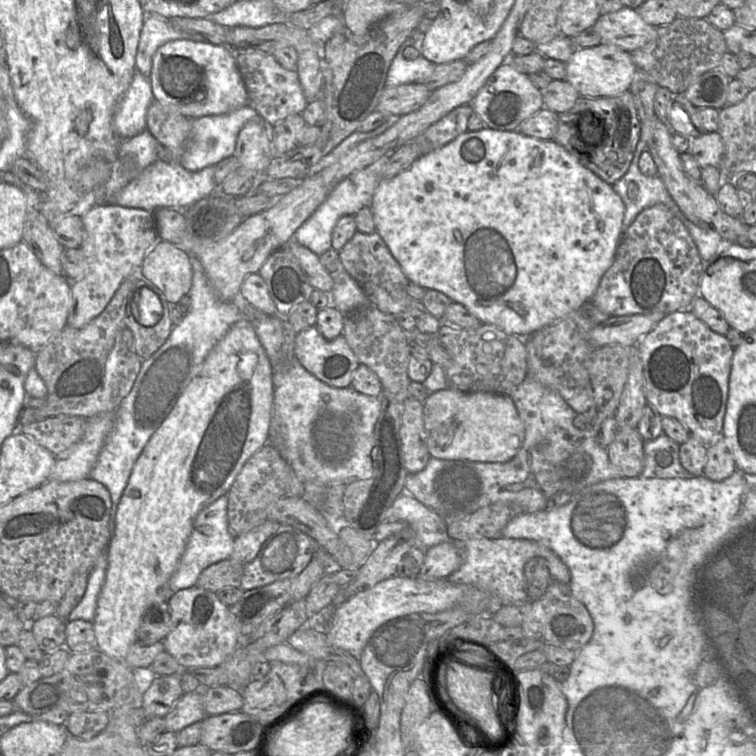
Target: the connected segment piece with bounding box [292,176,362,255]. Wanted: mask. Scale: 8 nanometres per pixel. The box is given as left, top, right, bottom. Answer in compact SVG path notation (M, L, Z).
M348 176L339 182L325 201L295 231L293 240L317 255L332 248L332 231L340 217L356 215L362 200Z

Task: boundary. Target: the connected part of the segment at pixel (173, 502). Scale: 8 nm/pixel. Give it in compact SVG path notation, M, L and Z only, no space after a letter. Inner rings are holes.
M240 321L206 356L200 370L134 464L119 501L115 531L107 547L106 576L93 620L97 650L123 661L130 647L138 641L138 628L146 608L155 601L168 601L175 592L170 587L170 578L183 554L196 516L203 508L227 494L245 463L269 442L273 400L270 360L253 327L246 321Z

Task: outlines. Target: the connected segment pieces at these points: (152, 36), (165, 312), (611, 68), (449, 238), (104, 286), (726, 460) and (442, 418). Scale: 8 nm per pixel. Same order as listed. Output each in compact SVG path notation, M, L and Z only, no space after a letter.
M147 15L140 33L135 61L136 70L150 78L153 56L157 49L177 39L183 39L183 33L176 31L169 19L161 15Z
M140 280L135 285L135 290L141 287L153 290L162 303L162 314L160 319L152 326L143 325L131 315L130 307L126 307L129 329L134 337L134 353L143 361L155 353L167 340L174 325L169 315L169 303L162 292L146 280Z
M599 44L577 49L566 62L566 78L580 97L597 98L619 95L629 90L637 67L629 52L615 45Z
M488 127L478 131L466 131L462 133L446 145L426 155L421 155L419 159L412 163L412 165L403 172L397 174L392 178L381 181L372 197L370 207L374 216L376 232L382 237L391 254L397 260L404 274L411 283L418 284L426 290L440 291L448 296L453 302L462 304L474 316L476 316L482 324L495 325L507 334L511 334L521 338L527 338L535 331L555 322L556 320L559 320L569 313L581 310L584 304L591 301L601 278L614 260L618 244L622 237L622 223L625 214L625 204L619 197L619 195L614 191L613 186L606 183L592 171L584 167L576 157L571 155L567 150L565 150L562 146L560 146L553 140L540 140L525 136L518 131L501 131Z
M98 204L81 216L84 240L79 248L85 257L86 274L81 281L68 284L71 296L68 327L81 328L97 317L121 283L140 269L145 255L159 240L153 213L115 204Z
M721 436L707 445L706 464L703 475L712 481L722 481L736 470L731 447Z
M445 388L428 396L423 403L423 413L426 442L432 458L506 462L518 453L524 442L525 426L510 395L488 392L465 393Z

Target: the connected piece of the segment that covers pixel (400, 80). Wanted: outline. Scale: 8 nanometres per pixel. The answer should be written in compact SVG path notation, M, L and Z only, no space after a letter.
M406 38L400 45L389 67L386 86L394 87L410 83L421 83L428 78L436 68L436 64L423 56L408 60L403 56L404 49L413 43L413 38Z

